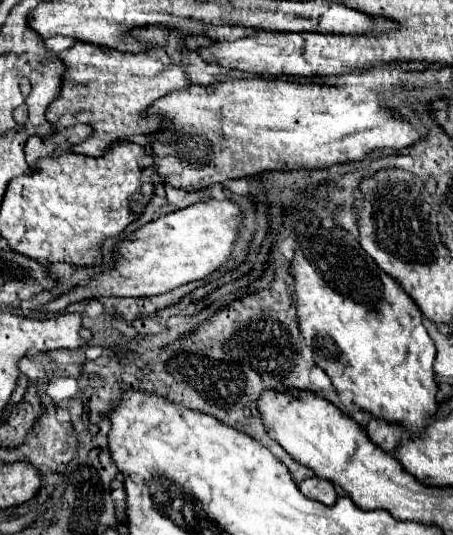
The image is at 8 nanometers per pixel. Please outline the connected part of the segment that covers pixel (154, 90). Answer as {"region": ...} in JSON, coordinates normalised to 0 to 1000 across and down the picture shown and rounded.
{"region":[[[338,52],[342,64],[311,56],[307,71],[342,79],[329,97],[272,101],[196,79],[170,79],[152,93],[139,93],[126,108],[139,116],[143,135],[135,150],[135,176],[104,202],[104,224],[126,236],[196,232],[205,250],[157,273],[157,284],[223,292],[232,280],[289,250],[333,250],[360,232],[347,217],[320,217],[316,209],[355,179],[417,161],[408,135],[391,120],[373,120],[373,101],[413,101],[408,79],[395,60],[369,60],[364,52]]]}

